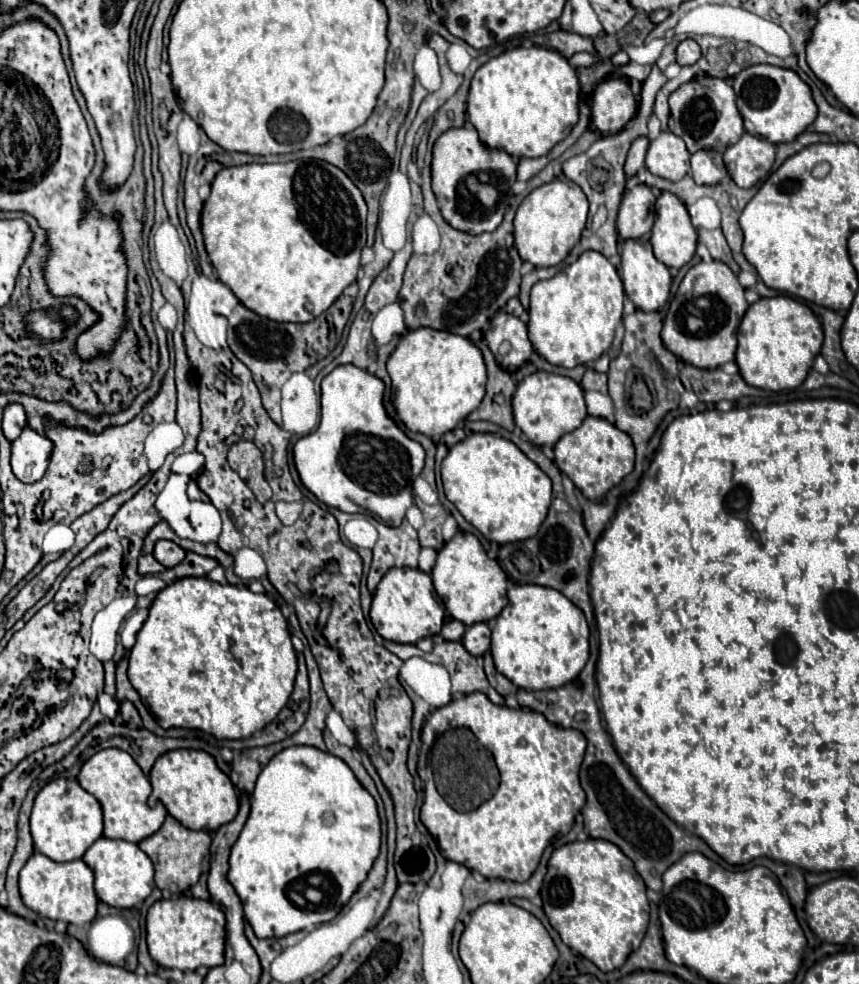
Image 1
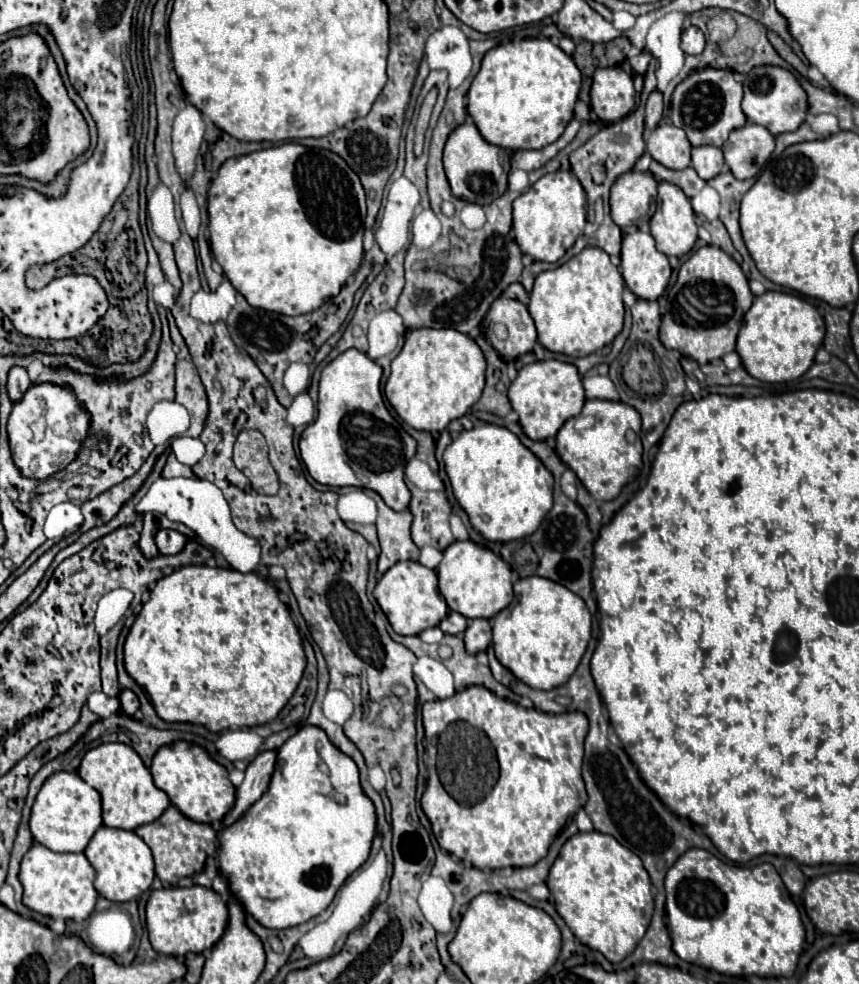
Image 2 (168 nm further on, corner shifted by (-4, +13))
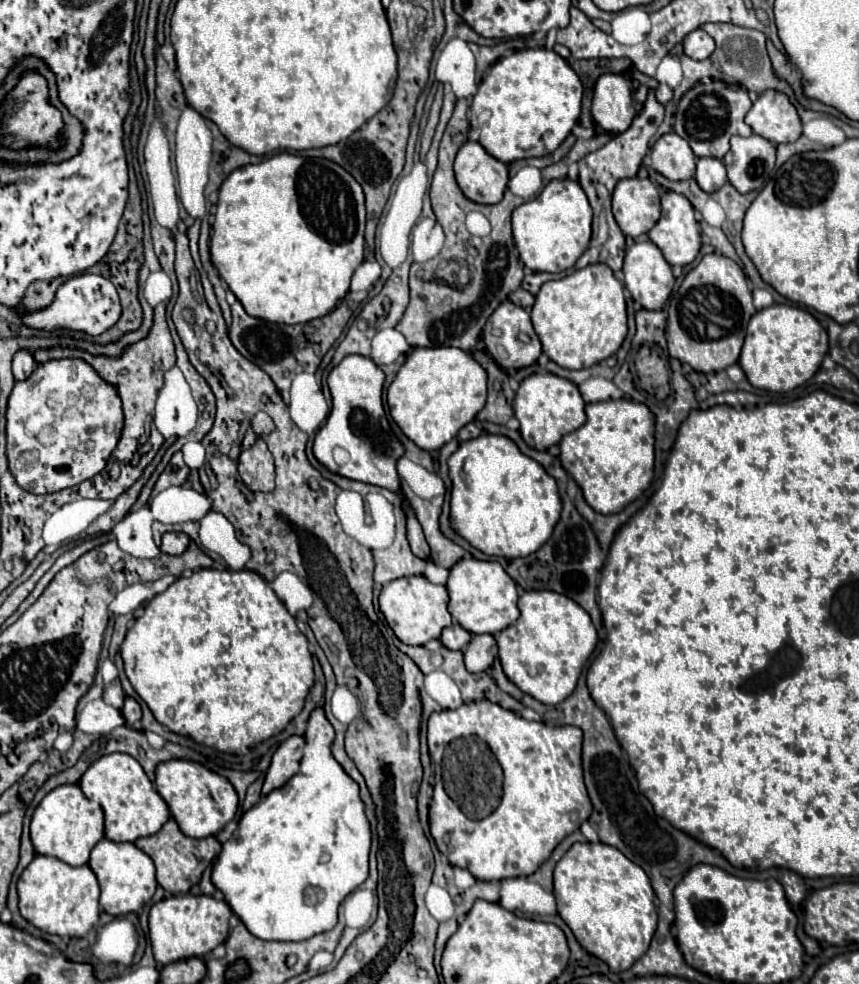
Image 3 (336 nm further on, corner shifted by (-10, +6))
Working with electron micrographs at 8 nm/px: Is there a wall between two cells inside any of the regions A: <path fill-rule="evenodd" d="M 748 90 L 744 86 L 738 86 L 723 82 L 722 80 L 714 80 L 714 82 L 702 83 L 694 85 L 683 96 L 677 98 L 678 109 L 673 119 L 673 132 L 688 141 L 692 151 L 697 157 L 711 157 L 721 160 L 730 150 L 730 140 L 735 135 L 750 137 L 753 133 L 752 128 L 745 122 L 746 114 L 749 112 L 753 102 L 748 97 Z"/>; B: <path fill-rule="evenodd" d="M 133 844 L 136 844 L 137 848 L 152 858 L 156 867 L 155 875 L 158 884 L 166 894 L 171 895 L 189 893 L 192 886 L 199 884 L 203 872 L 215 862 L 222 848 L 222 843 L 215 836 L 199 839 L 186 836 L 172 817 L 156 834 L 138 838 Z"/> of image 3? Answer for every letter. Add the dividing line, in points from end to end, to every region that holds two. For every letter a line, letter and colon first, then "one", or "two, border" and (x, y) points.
A: one
B: one

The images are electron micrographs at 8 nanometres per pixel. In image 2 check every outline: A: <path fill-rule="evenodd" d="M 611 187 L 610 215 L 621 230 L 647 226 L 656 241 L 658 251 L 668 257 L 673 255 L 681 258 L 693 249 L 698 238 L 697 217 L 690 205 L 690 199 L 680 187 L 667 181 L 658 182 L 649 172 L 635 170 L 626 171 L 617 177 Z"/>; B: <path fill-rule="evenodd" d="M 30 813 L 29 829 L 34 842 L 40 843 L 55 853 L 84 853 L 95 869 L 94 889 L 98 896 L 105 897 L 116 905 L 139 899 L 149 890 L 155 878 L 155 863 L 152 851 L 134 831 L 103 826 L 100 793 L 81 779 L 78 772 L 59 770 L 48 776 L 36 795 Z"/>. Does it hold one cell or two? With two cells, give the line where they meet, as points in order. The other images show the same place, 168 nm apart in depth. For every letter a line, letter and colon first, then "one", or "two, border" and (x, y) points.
A: two, border (659, 182), (656, 186), (654, 210), (647, 226)
B: two, border (102, 826), (91, 836), (83, 852)

